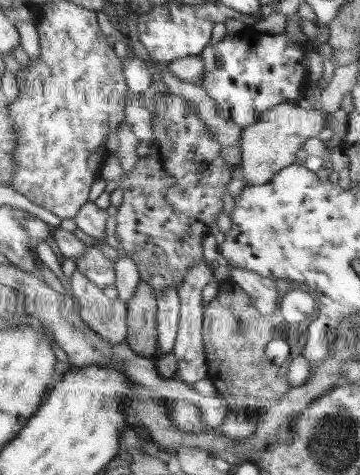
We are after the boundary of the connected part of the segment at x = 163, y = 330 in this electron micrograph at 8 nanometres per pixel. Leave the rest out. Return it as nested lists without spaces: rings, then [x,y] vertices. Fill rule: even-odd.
[[[167,289],[158,298],[157,306],[157,333],[158,345],[156,354],[158,357],[172,351],[178,332],[180,318],[180,299],[177,289]]]

